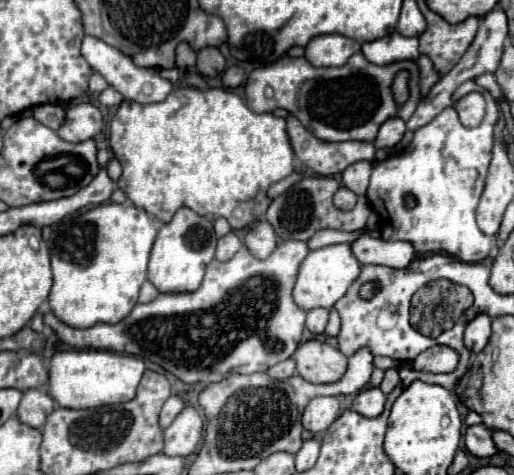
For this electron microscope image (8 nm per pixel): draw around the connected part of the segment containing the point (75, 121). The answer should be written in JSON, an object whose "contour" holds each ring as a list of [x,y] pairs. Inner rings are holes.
{"contour":[[[85,102],[85,104],[73,104],[67,108],[65,122],[57,134],[67,142],[83,142],[83,140],[95,138],[101,132],[101,128],[103,128],[101,110]]]}

